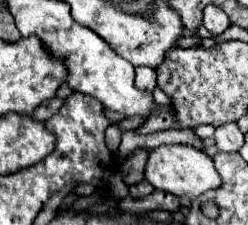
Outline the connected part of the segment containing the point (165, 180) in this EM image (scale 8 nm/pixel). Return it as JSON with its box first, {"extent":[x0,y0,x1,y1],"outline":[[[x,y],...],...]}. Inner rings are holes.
{"extent":[145,145,221,199],"outline":[[[161,145],[151,149],[145,165],[145,181],[149,181],[155,189],[189,199],[195,199],[201,193],[221,185],[221,177],[213,167],[213,159],[191,145]]]}

